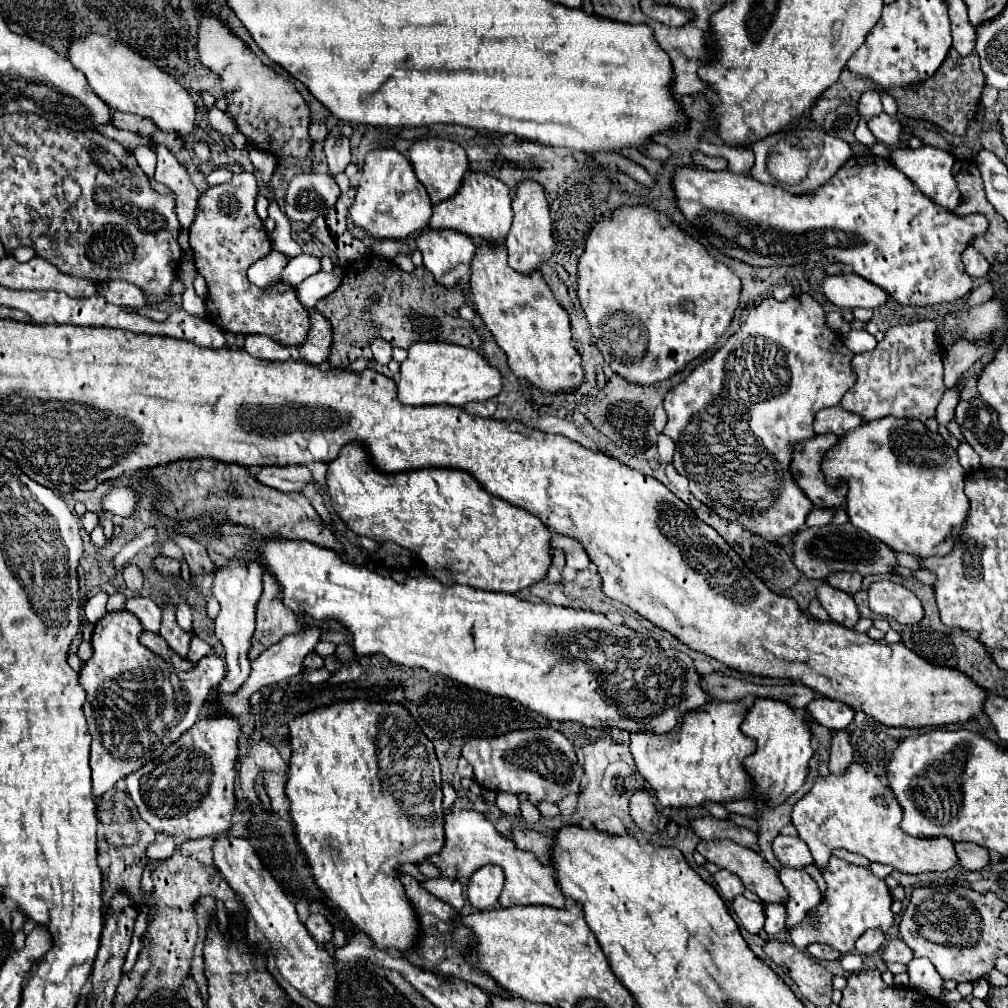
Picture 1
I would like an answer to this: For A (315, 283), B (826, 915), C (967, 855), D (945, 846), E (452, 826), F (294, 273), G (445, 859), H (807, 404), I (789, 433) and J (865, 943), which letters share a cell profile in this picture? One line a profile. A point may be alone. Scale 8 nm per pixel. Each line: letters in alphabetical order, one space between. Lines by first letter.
A
B
C
D
E G
F
H I
J

